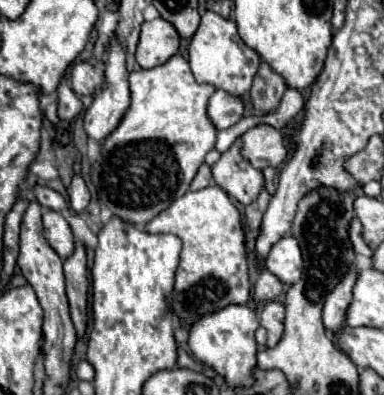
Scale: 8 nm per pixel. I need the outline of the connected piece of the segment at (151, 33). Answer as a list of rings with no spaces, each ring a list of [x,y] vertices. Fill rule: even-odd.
[[[162,17],[154,21],[144,21],[140,31],[140,43],[136,49],[136,61],[144,69],[162,65],[178,51],[178,45],[180,37],[170,21]]]

